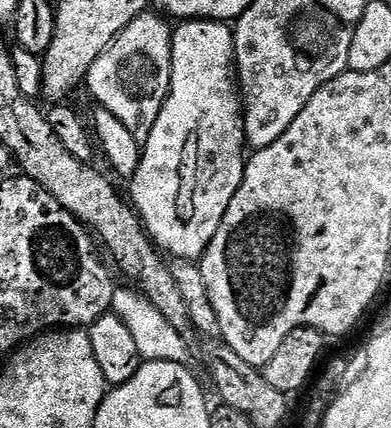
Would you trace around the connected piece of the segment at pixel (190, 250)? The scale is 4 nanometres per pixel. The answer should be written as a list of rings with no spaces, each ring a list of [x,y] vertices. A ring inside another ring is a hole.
[[[183,20],[173,28],[173,73],[169,97],[155,118],[155,126],[144,137],[141,161],[134,170],[134,207],[141,223],[145,225],[153,242],[162,251],[172,253],[172,257],[183,260],[200,261],[205,255],[235,190],[243,182],[247,163],[245,143],[245,114],[243,101],[235,79],[235,46],[233,29],[228,23],[219,20]]]

